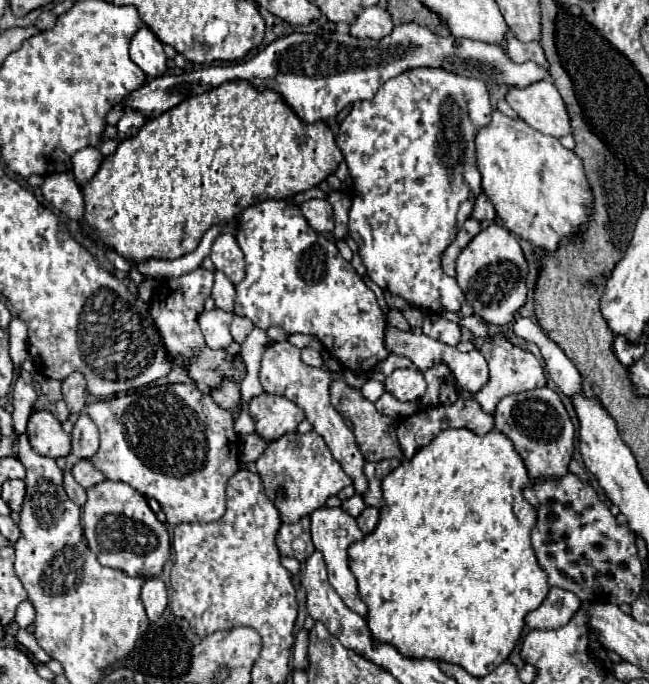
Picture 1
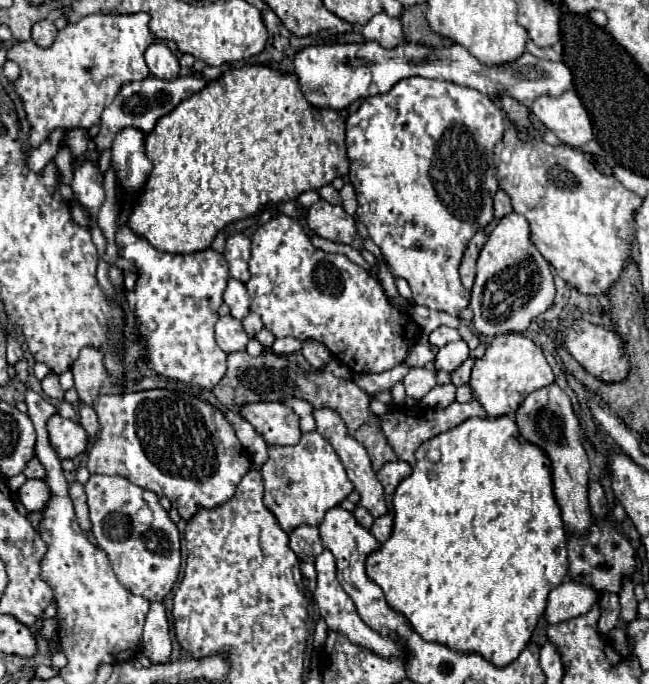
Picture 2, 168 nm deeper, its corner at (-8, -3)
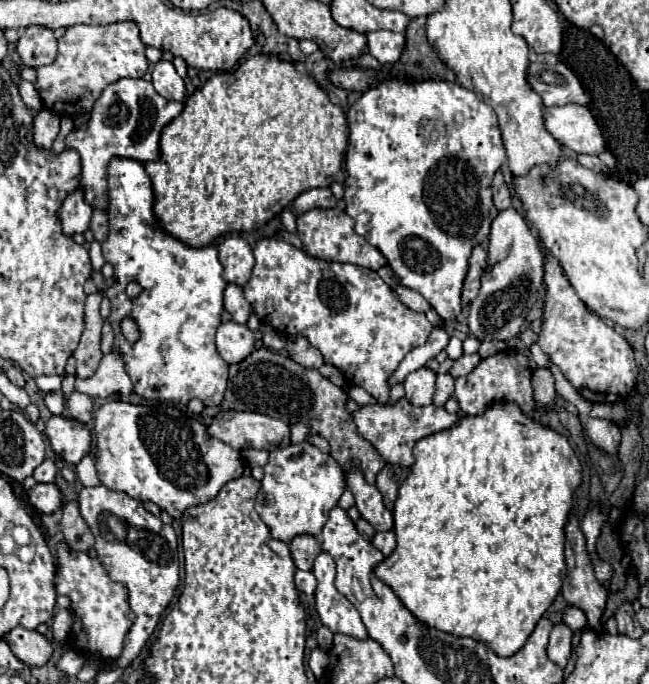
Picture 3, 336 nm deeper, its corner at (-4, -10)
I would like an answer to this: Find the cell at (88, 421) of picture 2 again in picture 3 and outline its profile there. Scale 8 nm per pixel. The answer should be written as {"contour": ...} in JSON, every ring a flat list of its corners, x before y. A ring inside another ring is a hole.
{"contour":[[73,391,71,397,67,399,67,407,71,411,71,417,79,423,89,423,93,417,93,399,85,393]]}

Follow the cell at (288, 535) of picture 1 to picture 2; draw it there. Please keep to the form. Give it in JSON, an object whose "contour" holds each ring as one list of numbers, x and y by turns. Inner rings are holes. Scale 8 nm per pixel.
{"contour":[[299,526,299,528,295,528,289,534,289,546,303,562,311,562,313,558,319,556,325,550,323,544,321,544,317,526]]}

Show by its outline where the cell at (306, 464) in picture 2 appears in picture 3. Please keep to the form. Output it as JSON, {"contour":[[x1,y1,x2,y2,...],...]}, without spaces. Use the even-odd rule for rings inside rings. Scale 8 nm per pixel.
{"contour":[[303,441,285,449,271,449,265,465,265,477,257,493,255,511,275,539,291,543,295,535,319,535,329,511,337,505,343,491,345,475,341,465,329,453,323,453,309,441]]}

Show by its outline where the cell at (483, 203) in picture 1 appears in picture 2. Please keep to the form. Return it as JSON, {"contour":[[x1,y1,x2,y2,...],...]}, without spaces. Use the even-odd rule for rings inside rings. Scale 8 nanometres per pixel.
{"contour":[[497,190,493,202,495,202,495,218,497,218,497,220,503,218,505,214,509,214,509,212,513,210,513,208,511,208,511,198,509,198,503,190]]}

